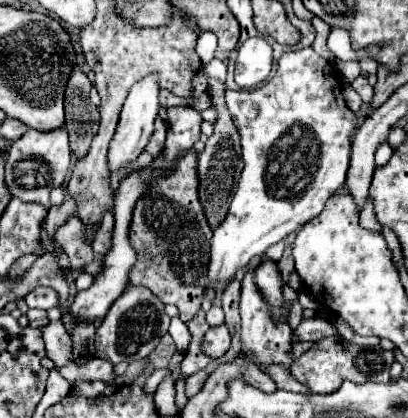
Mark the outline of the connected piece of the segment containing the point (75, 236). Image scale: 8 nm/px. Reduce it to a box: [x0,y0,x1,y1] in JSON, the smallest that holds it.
[52,217,94,269]

